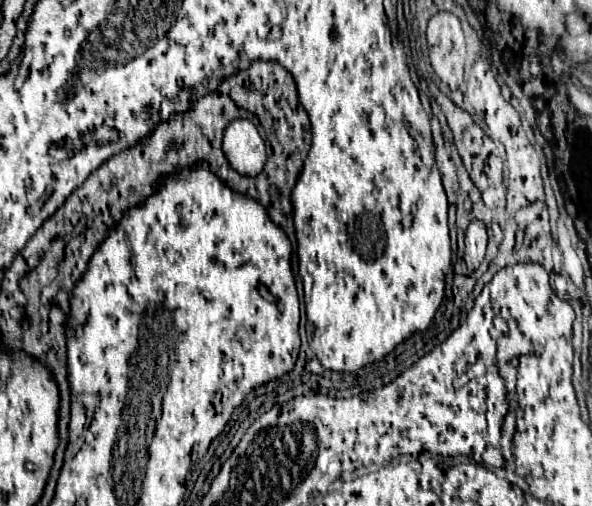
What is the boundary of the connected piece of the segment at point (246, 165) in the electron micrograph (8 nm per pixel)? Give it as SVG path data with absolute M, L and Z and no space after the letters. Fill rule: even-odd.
M233 120L229 128L225 128L223 140L225 156L229 156L229 164L237 168L237 172L246 176L256 176L263 170L266 162L266 147L263 138L257 132L257 126L249 120Z

